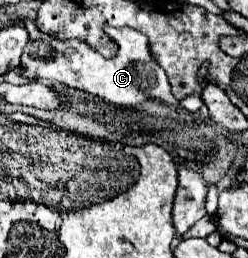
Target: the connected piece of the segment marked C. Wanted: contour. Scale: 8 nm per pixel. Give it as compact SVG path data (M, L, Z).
M25 20L25 28L31 34L31 42L27 44L27 50L23 50L19 64L23 76L39 78L43 82L61 82L69 88L83 90L117 106L137 106L145 98L179 106L179 100L175 100L175 96L171 94L171 86L165 70L149 54L145 34L131 28L119 28L117 56L103 58L99 52L91 50L85 42L59 42L39 32L33 20Z

